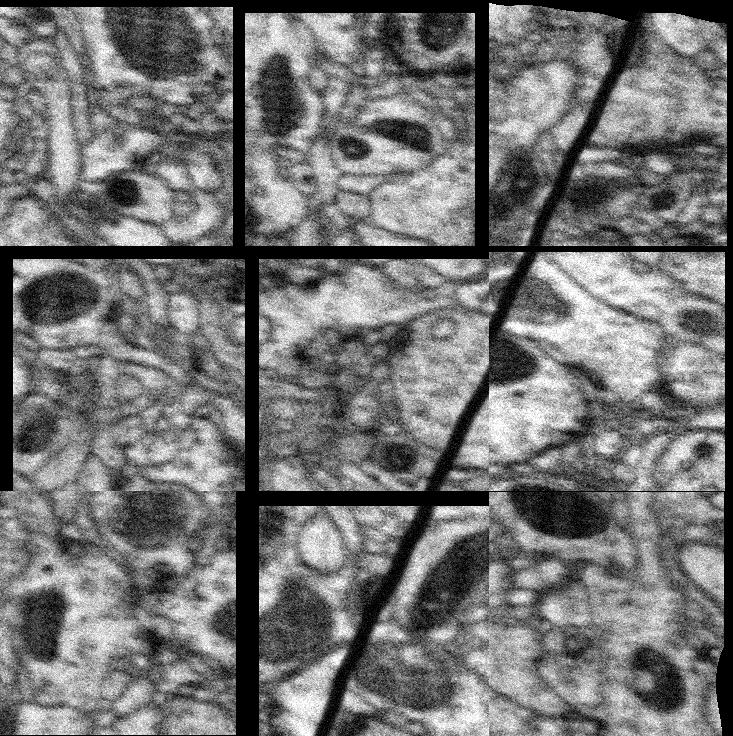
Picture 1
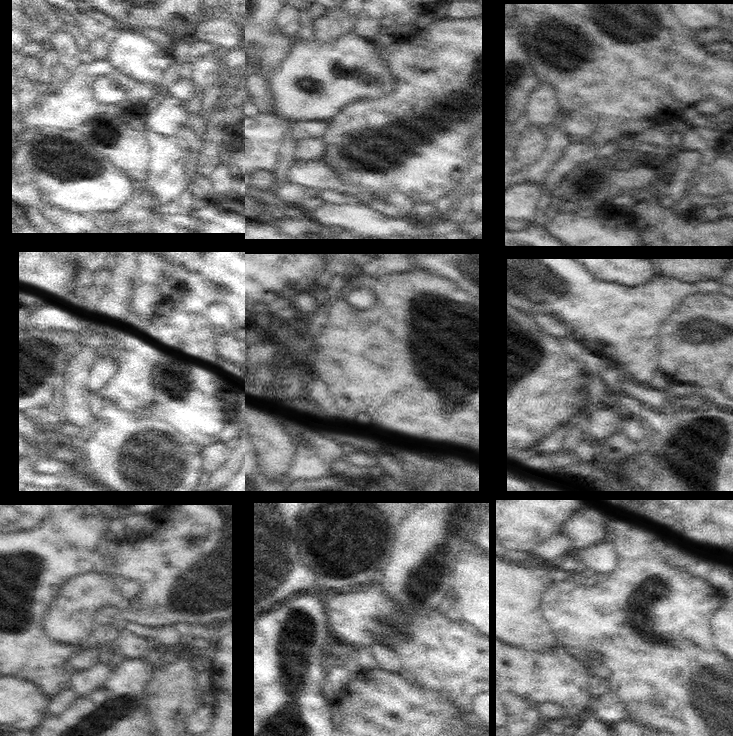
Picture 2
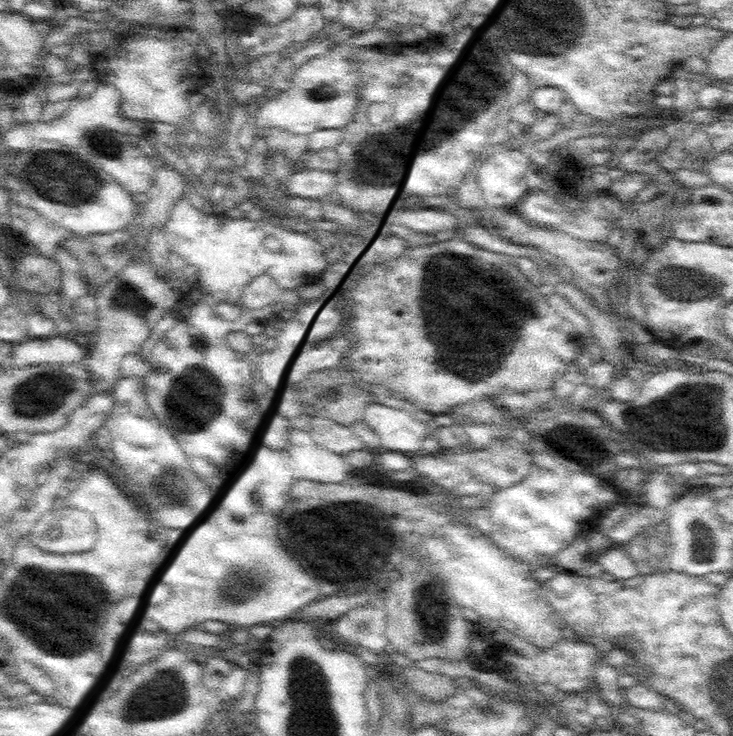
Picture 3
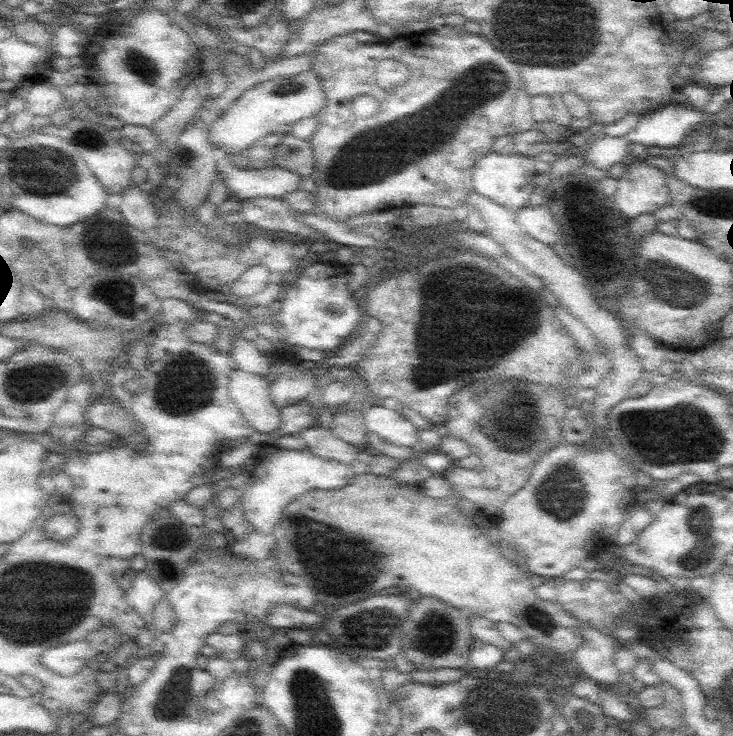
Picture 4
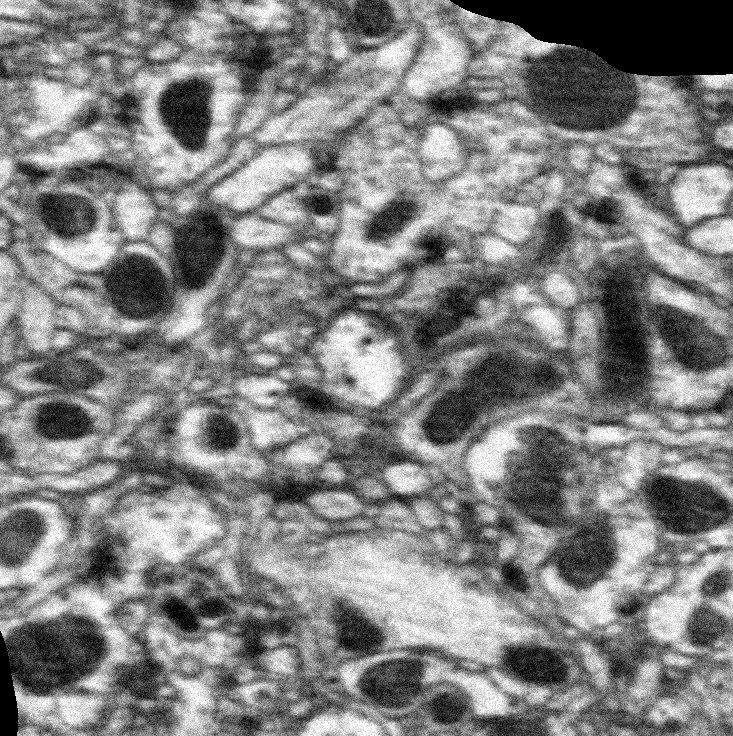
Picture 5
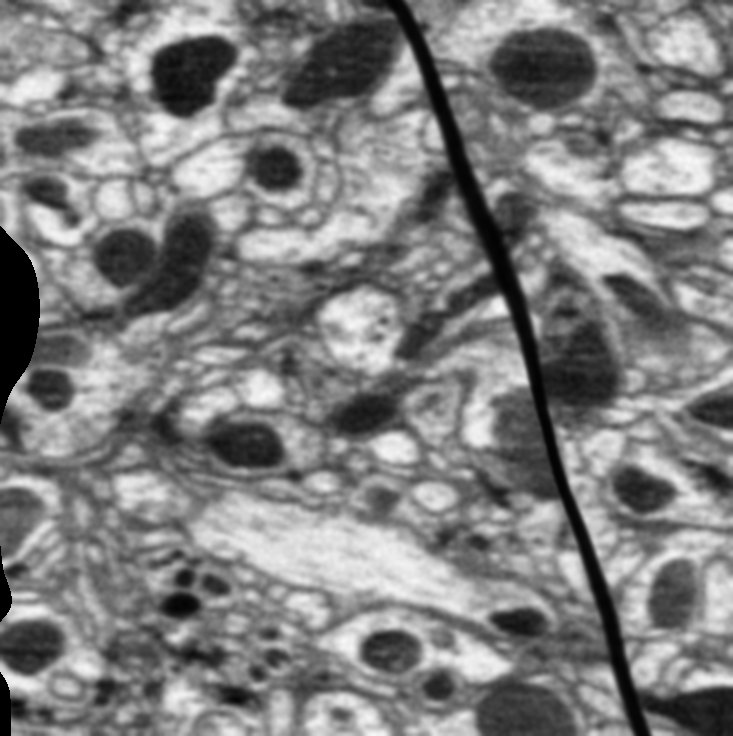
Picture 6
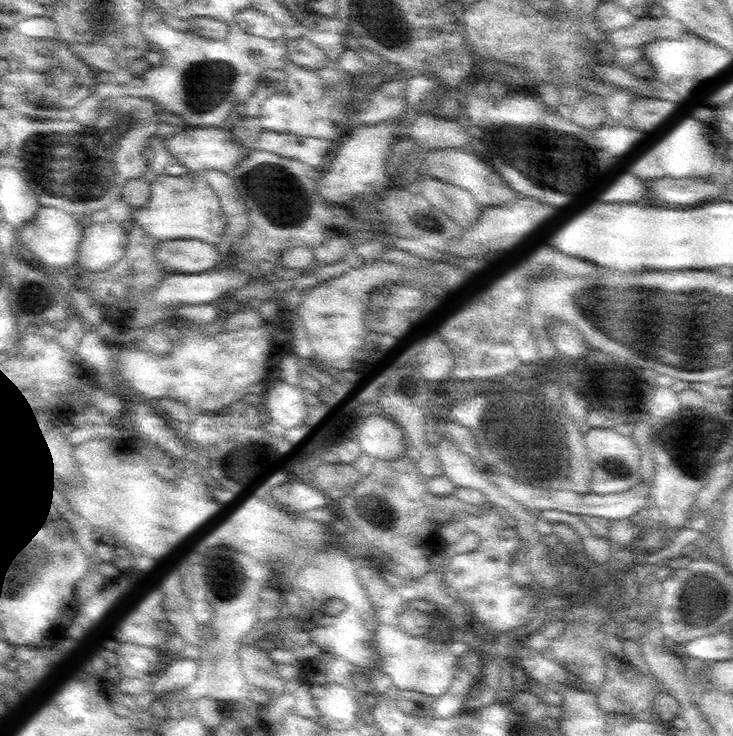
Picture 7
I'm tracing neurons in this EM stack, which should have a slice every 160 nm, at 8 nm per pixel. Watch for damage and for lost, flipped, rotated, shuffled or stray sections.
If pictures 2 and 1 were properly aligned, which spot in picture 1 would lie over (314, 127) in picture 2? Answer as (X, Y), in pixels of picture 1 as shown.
(343, 186)

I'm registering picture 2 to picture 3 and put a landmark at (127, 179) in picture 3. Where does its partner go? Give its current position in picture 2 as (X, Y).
(112, 159)

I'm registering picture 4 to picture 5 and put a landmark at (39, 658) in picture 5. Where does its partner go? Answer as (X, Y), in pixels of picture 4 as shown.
(16, 613)

